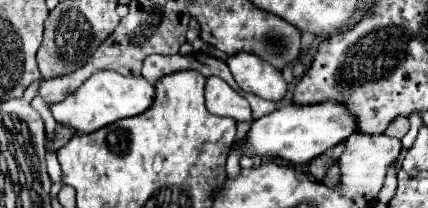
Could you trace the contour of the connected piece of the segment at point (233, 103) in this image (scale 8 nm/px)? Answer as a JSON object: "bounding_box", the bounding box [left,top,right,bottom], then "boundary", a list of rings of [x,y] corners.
{"bounding_box":[205,78,251,122],"boundary":[[[207,78],[205,86],[205,106],[211,114],[229,116],[237,122],[251,122],[251,108],[249,102],[235,92],[225,80],[221,78]]]}

